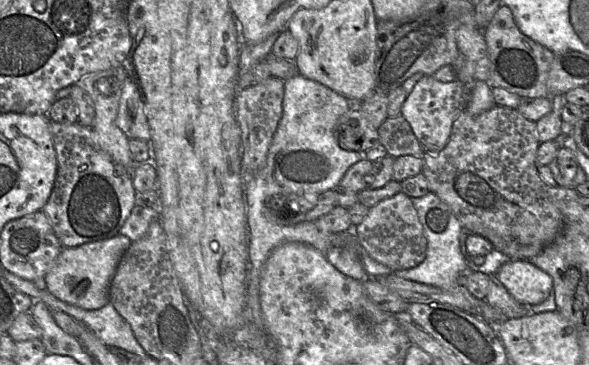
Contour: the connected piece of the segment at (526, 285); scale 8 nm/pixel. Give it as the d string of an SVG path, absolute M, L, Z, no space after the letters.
M511 260L496 275L511 296L525 306L542 303L553 291L551 276L529 260Z

